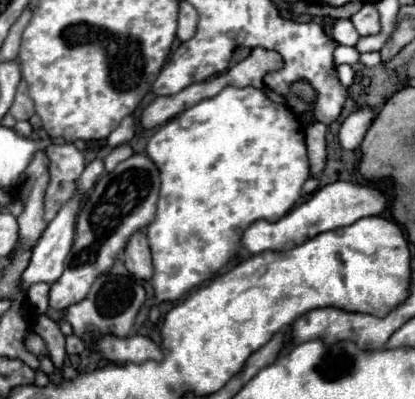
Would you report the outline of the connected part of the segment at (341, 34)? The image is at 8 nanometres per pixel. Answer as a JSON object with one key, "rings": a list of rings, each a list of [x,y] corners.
{"rings":[[[337,19],[333,23],[333,39],[337,43],[341,43],[341,45],[353,47],[357,43],[359,35],[357,35],[357,31],[355,31],[355,27],[353,27],[353,23],[349,19]]]}

